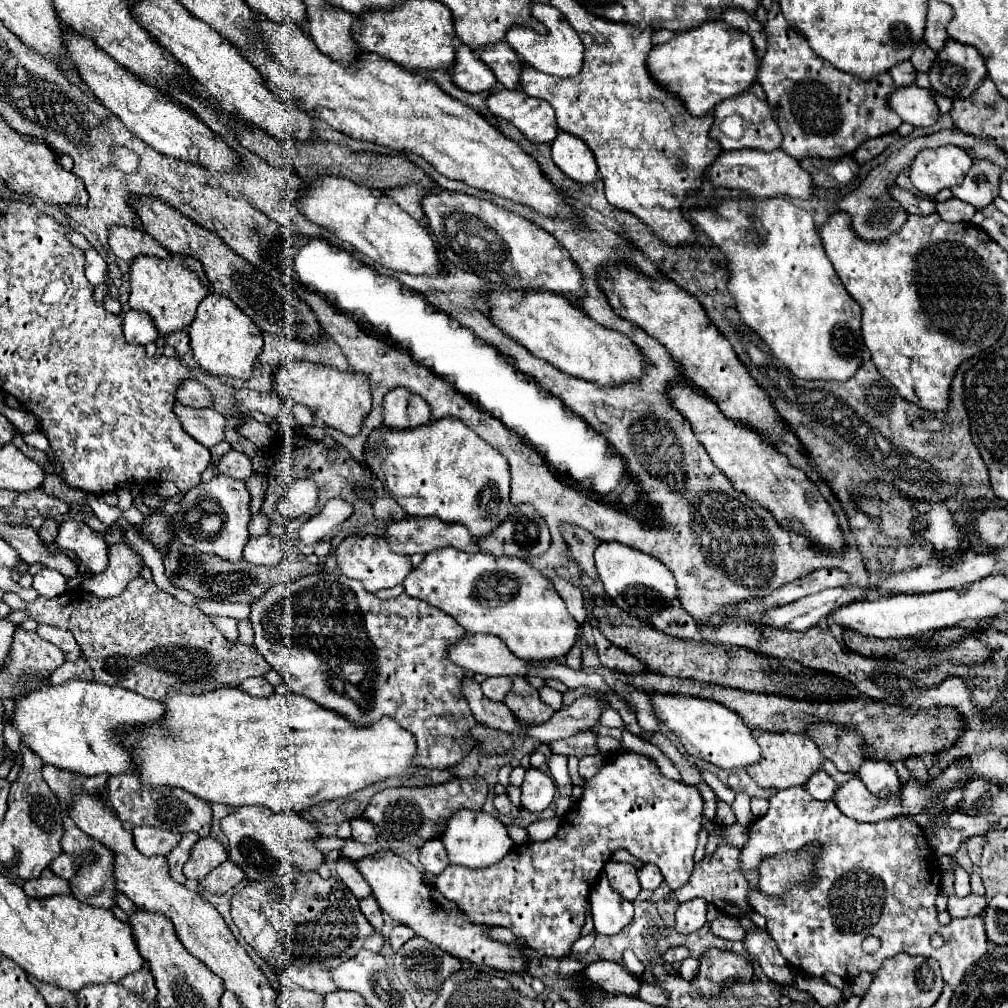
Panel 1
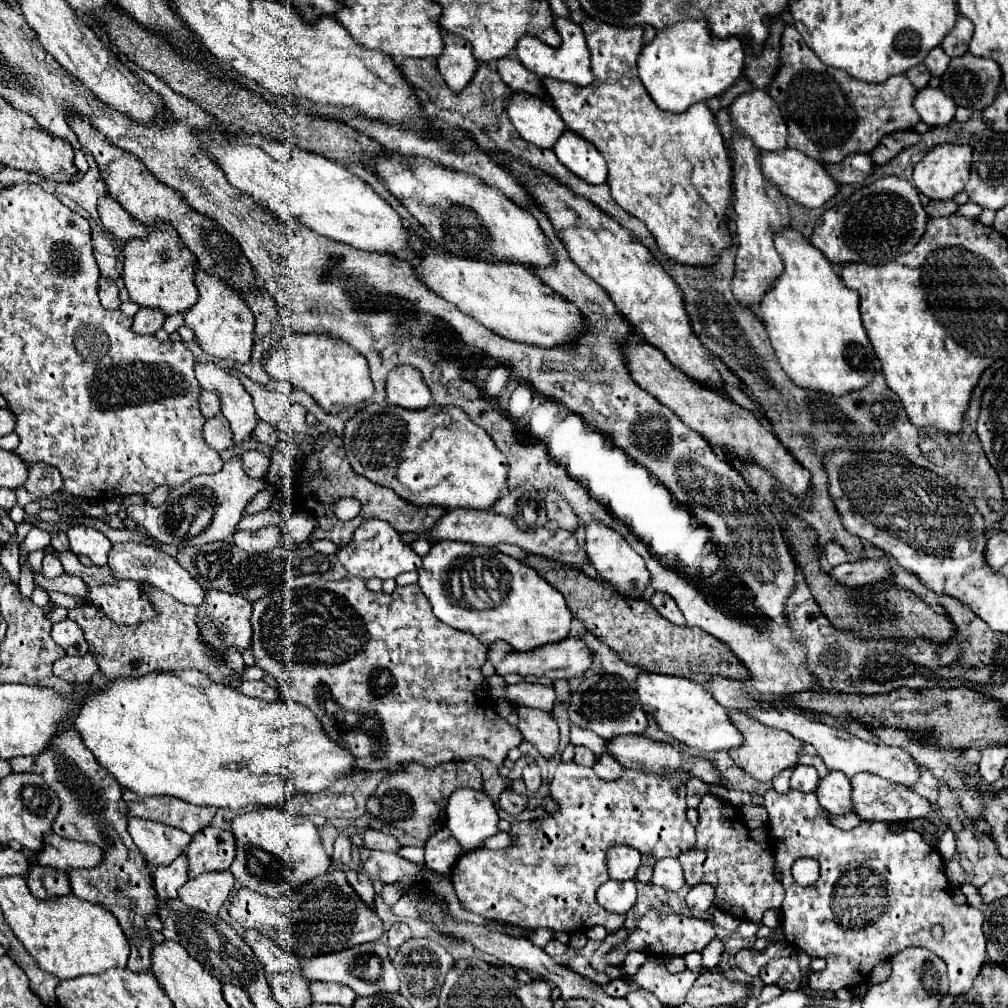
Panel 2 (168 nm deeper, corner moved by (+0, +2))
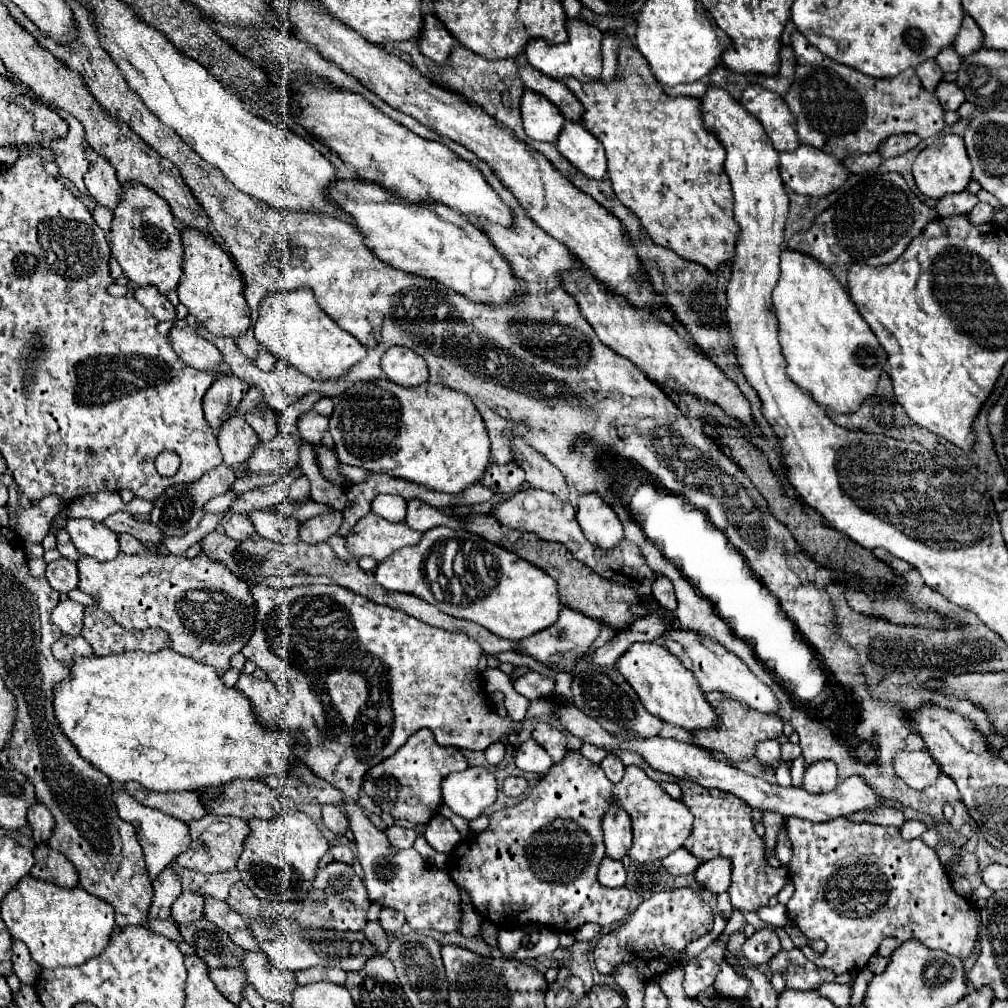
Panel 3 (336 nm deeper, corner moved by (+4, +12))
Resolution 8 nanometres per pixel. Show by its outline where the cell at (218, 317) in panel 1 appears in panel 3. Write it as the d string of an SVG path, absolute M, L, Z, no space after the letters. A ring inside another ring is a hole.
M182 228L182 244L182 278L176 288L180 304L184 304L188 312L196 316L198 324L202 324L214 336L238 338L250 326L250 308L244 300L240 270L236 268L234 260L208 234L196 228Z

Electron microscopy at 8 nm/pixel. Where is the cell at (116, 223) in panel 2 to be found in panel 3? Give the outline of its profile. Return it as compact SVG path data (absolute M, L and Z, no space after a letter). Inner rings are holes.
M94 156L90 162L86 174L84 174L84 184L88 194L102 206L114 210L118 200L120 200L120 182L116 178L116 172L112 164L104 156Z

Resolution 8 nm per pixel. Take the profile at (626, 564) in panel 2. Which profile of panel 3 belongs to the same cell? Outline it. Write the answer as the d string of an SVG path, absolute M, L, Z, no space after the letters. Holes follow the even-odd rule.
M596 492L580 496L576 516L586 538L600 548L614 548L624 536L616 512Z

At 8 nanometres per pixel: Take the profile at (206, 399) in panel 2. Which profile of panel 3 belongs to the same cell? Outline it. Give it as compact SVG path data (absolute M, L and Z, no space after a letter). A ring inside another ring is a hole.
M236 374L220 376L204 396L204 416L214 432L220 430L222 422L238 414L238 404L244 398L244 390L248 392L250 386Z

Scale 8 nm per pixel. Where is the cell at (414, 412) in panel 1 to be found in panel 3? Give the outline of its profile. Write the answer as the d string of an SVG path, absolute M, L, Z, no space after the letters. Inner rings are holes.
M392 346L382 356L382 370L400 386L420 386L428 382L428 368L424 358L404 346Z

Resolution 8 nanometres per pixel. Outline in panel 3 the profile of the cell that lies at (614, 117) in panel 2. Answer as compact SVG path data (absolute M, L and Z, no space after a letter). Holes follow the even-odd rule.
M628 38L622 40L618 52L618 72L622 78L606 86L602 82L584 84L578 80L566 80L568 88L584 104L582 124L608 150L606 158L612 188L618 200L638 216L654 244L674 250L684 260L702 264L708 272L716 272L722 264L734 258L740 232L734 220L734 196L730 190L730 180L722 168L726 150L718 138L704 128L698 100L688 96L666 96L662 86L650 74L648 62L640 52L636 52Z

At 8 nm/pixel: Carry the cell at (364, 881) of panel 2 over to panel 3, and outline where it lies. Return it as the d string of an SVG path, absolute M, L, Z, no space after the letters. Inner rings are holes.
M338 844L338 846L330 846L330 852L332 852L334 860L338 860L338 862L346 862L346 864L350 864L352 858L354 858L350 846L340 846L340 844Z

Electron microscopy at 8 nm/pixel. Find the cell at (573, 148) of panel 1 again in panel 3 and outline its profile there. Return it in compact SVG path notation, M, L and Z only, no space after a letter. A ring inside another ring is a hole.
M568 122L556 144L560 154L584 176L594 180L602 180L606 176L604 146L582 124Z

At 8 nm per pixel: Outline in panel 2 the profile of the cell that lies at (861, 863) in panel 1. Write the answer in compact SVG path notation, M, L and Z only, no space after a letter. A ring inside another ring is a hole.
M768 790L764 794L764 808L768 810L768 842L774 848L776 866L782 874L782 886L786 890L782 912L782 930L790 946L804 950L810 958L824 958L826 968L813 972L809 978L812 990L854 988L868 980L872 968L878 962L892 958L908 946L920 946L932 950L946 962L949 990L952 996L964 994L972 988L972 982L986 962L986 938L982 932L984 914L972 906L954 906L950 900L950 886L944 874L944 860L936 848L932 848L918 830L892 830L890 822L864 822L852 830L840 830L828 820L828 810L818 804L816 794L804 794L790 790L778 794ZM800 858L814 858L820 862L820 878L810 886L794 882L790 868ZM940 924L944 928L944 940L936 944L930 936L930 928Z

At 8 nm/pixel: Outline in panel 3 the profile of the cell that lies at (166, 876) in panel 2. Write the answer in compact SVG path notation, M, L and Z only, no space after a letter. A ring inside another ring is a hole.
M168 866L156 880L154 880L154 898L148 908L148 920L170 918L170 908L174 900L180 896L180 876L174 872L172 866Z

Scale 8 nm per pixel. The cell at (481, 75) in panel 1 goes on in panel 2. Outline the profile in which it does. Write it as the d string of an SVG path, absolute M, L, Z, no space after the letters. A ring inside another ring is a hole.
M444 34L444 54L438 60L438 72L454 92L464 90L478 70L478 60L472 54L472 46L464 38Z

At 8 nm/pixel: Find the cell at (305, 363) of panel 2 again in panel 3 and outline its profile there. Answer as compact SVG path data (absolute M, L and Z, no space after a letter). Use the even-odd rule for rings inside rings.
M310 288L270 292L260 304L260 316L254 324L256 340L278 358L290 360L300 372L314 380L326 380L344 374L352 364L366 358L366 348L346 330L342 330L316 302Z

